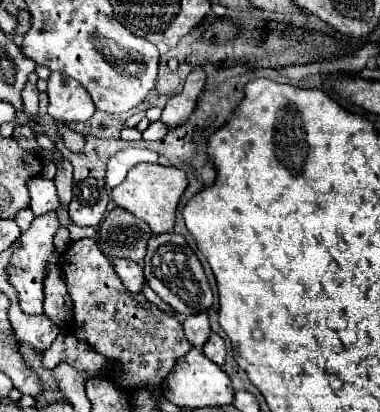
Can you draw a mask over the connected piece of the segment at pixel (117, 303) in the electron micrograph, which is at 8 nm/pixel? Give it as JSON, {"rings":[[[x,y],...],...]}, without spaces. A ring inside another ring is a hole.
{"rings":[[[93,237],[73,241],[59,257],[59,267],[65,273],[65,283],[75,307],[69,331],[115,363],[115,381],[121,387],[141,389],[161,385],[173,371],[177,359],[191,351],[179,319],[147,301],[143,293],[129,293]]]}

